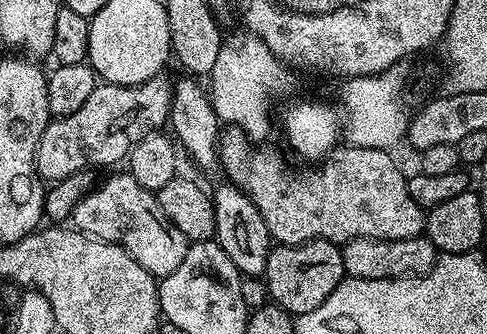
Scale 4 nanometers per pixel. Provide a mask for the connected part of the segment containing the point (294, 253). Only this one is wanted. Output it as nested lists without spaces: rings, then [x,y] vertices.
[[[309,241],[304,245],[279,245],[267,257],[265,286],[268,298],[290,315],[317,311],[342,283],[343,251],[334,241]]]

